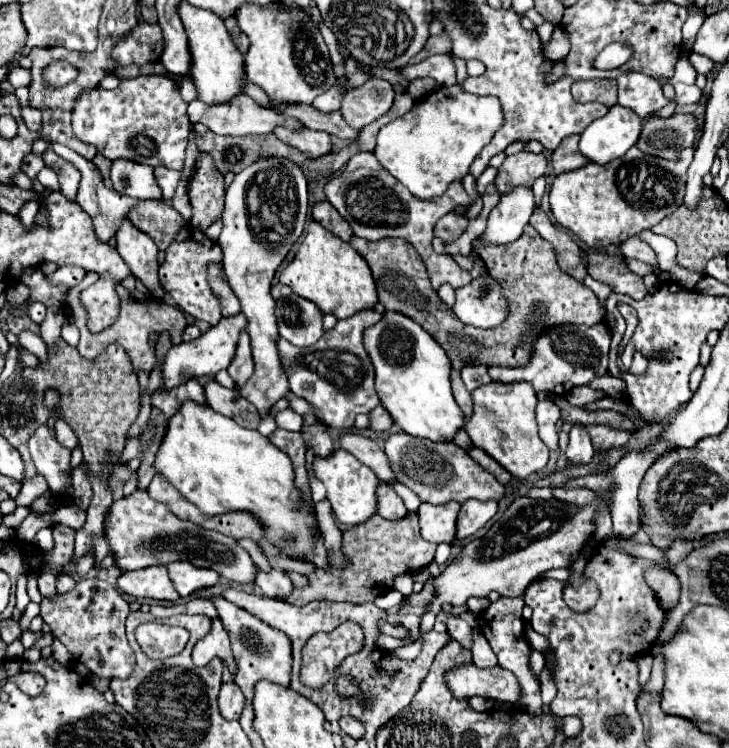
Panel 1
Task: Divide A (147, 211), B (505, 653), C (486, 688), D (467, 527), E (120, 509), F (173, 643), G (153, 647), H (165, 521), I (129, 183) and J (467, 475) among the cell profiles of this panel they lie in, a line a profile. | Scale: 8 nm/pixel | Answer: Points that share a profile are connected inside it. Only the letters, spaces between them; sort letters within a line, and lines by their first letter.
A
B
C
D
E H
F G
I
J

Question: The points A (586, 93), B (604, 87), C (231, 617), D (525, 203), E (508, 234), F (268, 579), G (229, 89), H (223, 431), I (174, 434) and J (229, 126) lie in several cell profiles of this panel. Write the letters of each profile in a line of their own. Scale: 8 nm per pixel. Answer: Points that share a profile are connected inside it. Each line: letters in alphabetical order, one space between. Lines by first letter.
A B
C
D E
F
G
H I
J

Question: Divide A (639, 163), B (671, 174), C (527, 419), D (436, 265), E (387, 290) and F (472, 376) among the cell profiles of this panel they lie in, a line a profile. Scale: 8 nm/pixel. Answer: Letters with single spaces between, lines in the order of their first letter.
A B
C
D
E
F

